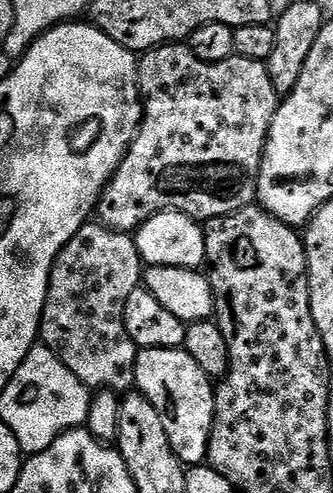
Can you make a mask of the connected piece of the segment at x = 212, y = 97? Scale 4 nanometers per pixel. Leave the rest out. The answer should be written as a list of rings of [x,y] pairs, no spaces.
[[[167,43],[164,47],[156,47],[152,51],[145,51],[139,56],[138,62],[140,64],[140,97],[144,101],[144,116],[134,141],[128,147],[127,153],[124,154],[124,160],[118,165],[111,181],[100,195],[98,204],[99,222],[105,223],[108,227],[113,227],[116,231],[135,233],[145,221],[154,217],[160,211],[177,211],[178,213],[186,213],[191,219],[207,221],[229,215],[243,207],[253,206],[256,198],[256,186],[258,185],[258,173],[264,156],[264,146],[270,133],[270,121],[274,121],[274,113],[280,107],[282,98],[274,89],[274,81],[270,81],[268,64],[250,61],[246,57],[235,53],[228,59],[223,59],[217,63],[207,63],[192,52],[191,46],[184,43]]]

